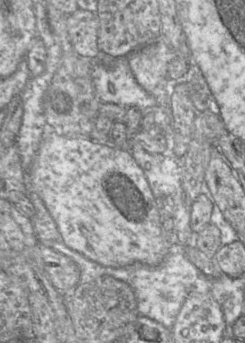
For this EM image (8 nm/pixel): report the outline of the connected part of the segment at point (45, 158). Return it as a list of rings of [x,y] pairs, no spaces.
[[[48,130],[43,137],[35,159],[27,173],[27,179],[31,190],[38,194],[55,221],[59,233],[61,234],[61,241],[67,247],[79,252],[87,259],[102,266],[113,268],[124,267],[136,262],[148,266],[158,266],[164,261],[170,252],[171,247],[163,237],[163,232],[161,229],[161,217],[156,199],[153,196],[143,170],[136,163],[130,151],[121,149],[113,144],[97,143],[90,138],[70,137],[61,135],[52,130]]]

